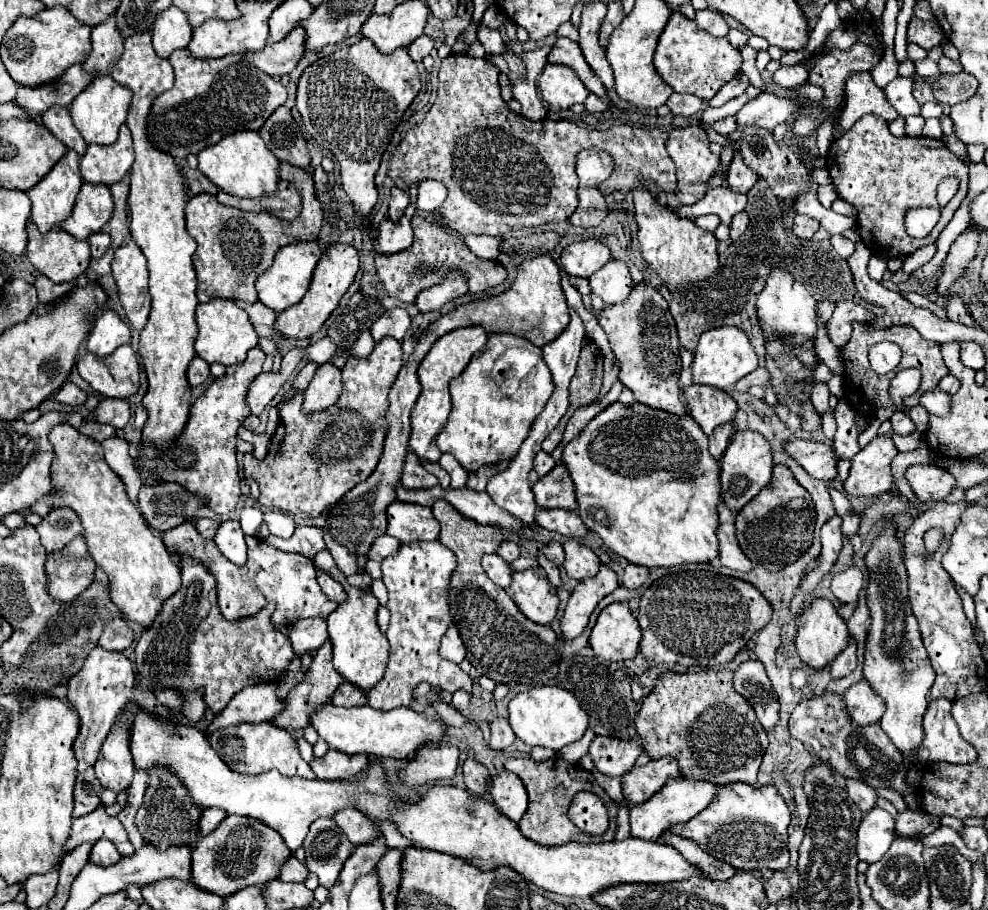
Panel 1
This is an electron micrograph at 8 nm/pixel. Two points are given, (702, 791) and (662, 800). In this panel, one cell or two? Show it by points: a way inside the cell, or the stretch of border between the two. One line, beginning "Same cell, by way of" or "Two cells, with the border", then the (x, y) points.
Same cell, by way of (682, 799)

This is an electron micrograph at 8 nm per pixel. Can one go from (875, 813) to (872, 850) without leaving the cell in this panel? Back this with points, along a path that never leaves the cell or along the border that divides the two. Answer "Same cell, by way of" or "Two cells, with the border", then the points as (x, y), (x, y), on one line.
Same cell, by way of (878, 832)

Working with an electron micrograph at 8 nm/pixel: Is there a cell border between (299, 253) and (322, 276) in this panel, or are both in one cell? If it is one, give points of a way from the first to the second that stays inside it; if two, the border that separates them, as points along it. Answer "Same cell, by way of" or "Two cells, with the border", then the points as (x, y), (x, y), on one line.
Two cells, with the border (278, 314), (286, 311), (289, 307), (293, 307), (305, 296), (311, 284), (313, 271), (315, 271), (315, 267), (324, 250)

